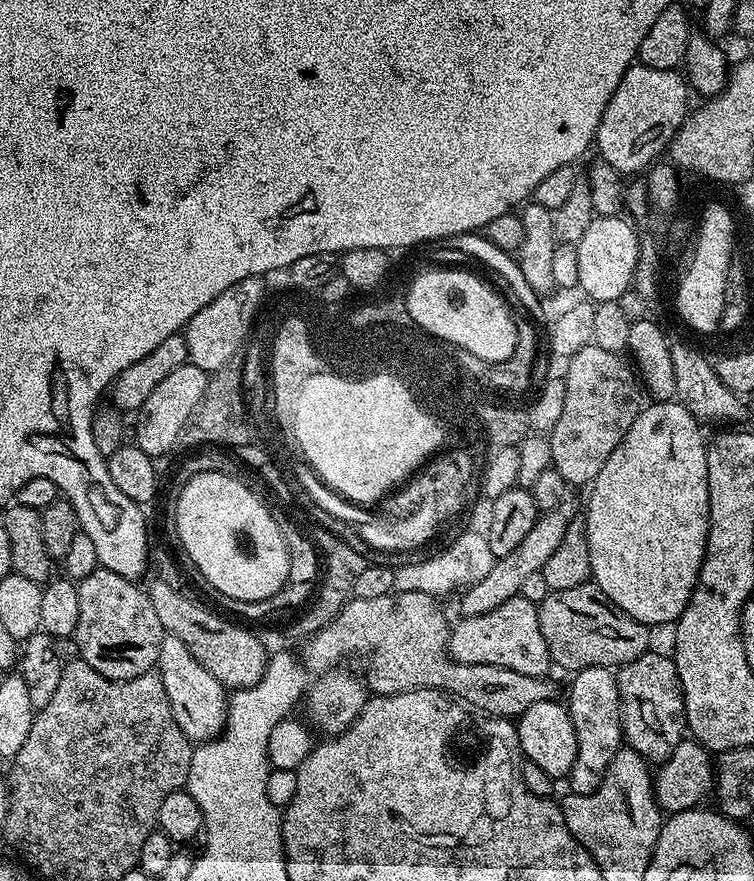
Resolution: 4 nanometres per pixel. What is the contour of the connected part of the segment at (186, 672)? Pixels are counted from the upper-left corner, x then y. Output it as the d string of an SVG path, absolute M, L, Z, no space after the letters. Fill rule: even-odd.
M165 634L162 638L162 650L156 663L158 674L162 678L162 686L166 686L166 698L170 698L170 710L174 710L174 722L178 722L178 730L186 734L193 742L214 740L224 731L224 723L228 721L228 696L223 684L190 654L186 642L182 638Z

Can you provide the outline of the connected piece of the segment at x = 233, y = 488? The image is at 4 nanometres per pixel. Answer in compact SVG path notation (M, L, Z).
M220 472L199 473L190 478L178 492L174 523L180 535L180 547L190 554L190 558L194 558L194 566L202 570L202 578L207 578L214 590L222 590L222 594L230 598L270 598L288 583L290 558L286 542L276 525L273 509L268 509L262 501L244 481Z

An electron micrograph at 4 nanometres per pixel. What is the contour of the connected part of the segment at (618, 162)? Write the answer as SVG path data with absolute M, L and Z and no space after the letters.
M636 62L626 70L622 82L618 82L618 90L606 102L606 110L602 110L602 122L598 122L598 130L594 141L594 148L599 159L610 162L614 170L621 174L628 172L643 173L657 159L656 155L663 153L667 149L669 142L674 138L674 134L682 126L685 116L690 111L688 104L688 94L690 87L687 79L676 70L654 70L650 66Z

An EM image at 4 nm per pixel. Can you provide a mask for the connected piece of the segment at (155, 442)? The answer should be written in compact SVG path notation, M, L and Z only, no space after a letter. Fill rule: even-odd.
M191 362L178 366L178 370L170 370L154 390L150 390L150 398L142 402L140 411L135 413L136 438L134 444L153 458L166 457L179 442L179 431L186 423L186 418L194 413L194 408L206 392L209 373L202 371Z

